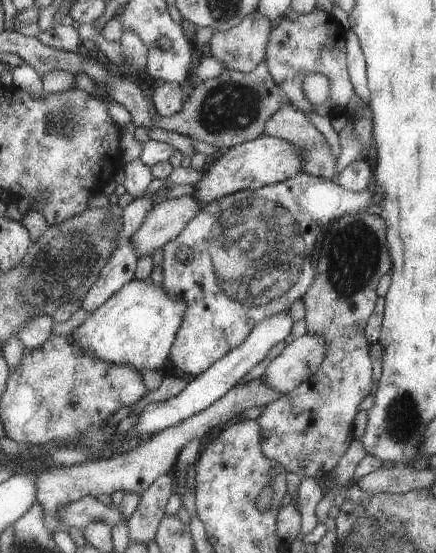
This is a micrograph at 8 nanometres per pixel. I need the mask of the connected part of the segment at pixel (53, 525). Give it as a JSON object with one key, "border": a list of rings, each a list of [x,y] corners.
{"border":[[[263,378],[251,380],[243,385],[237,384],[223,398],[213,402],[207,409],[183,420],[176,426],[155,434],[145,444],[133,448],[131,452],[121,453],[107,460],[85,462],[85,464],[69,467],[59,466],[57,468],[55,466],[55,468],[43,470],[43,474],[39,474],[38,501],[45,506],[47,526],[53,534],[56,534],[59,524],[63,523],[63,508],[73,506],[73,502],[79,502],[87,496],[97,497],[98,494],[112,495],[119,491],[127,493],[147,490],[159,476],[175,471],[179,454],[190,442],[200,440],[213,428],[226,426],[227,421],[241,415],[243,410],[253,406],[265,408],[281,396],[282,394],[279,394],[278,391],[271,390],[266,382],[263,382]]]}

